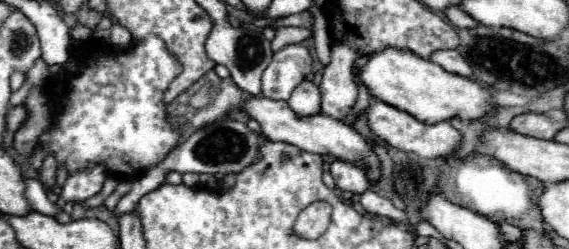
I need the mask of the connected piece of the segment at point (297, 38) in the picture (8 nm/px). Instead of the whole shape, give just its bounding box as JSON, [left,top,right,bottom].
[270,28,312,52]

